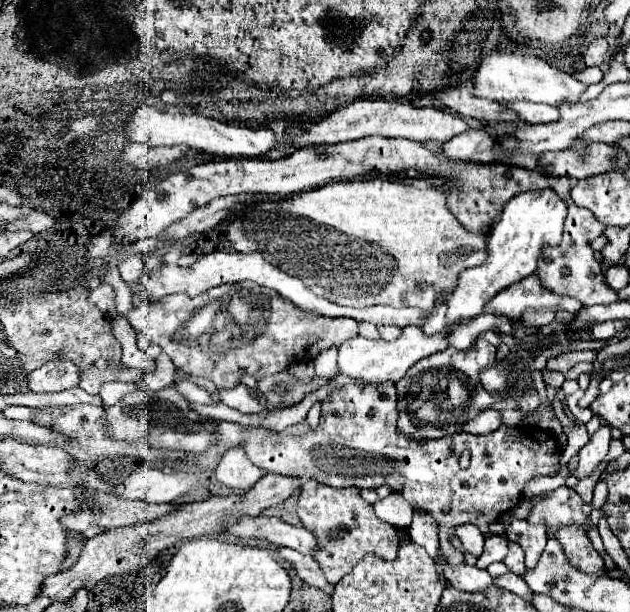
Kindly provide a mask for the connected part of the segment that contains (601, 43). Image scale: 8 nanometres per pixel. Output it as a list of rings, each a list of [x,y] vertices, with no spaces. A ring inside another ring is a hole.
[[[597,38],[597,40],[593,40],[593,42],[587,46],[585,54],[583,54],[585,64],[587,64],[587,66],[601,66],[601,64],[605,62],[605,54],[607,54],[607,50],[609,50],[609,44],[607,44],[605,38]]]

